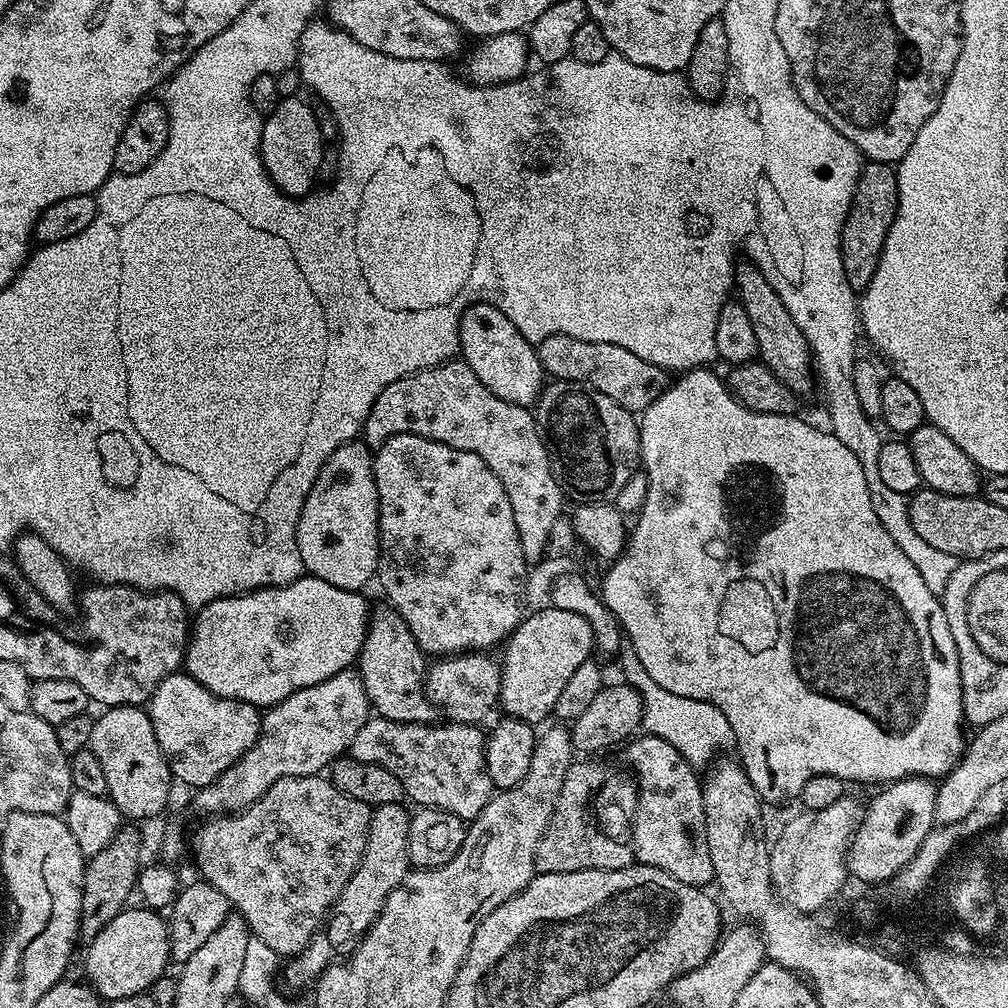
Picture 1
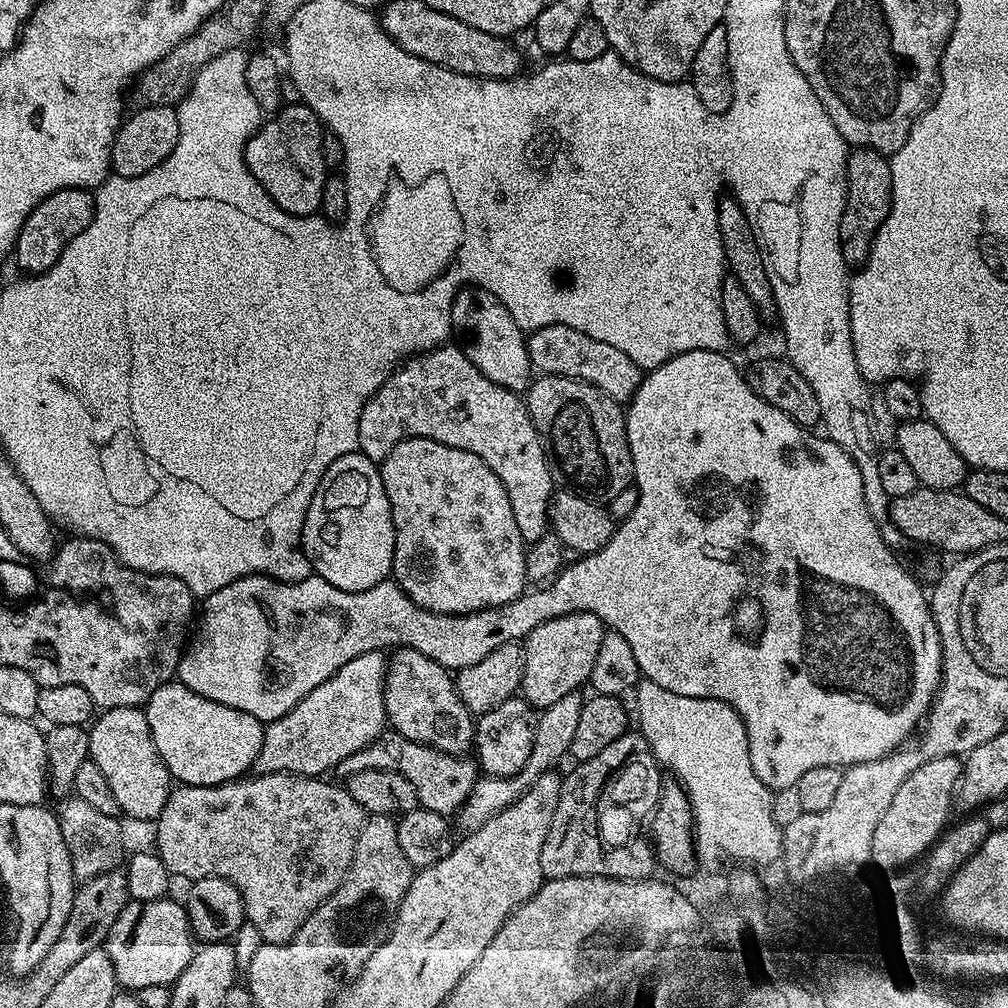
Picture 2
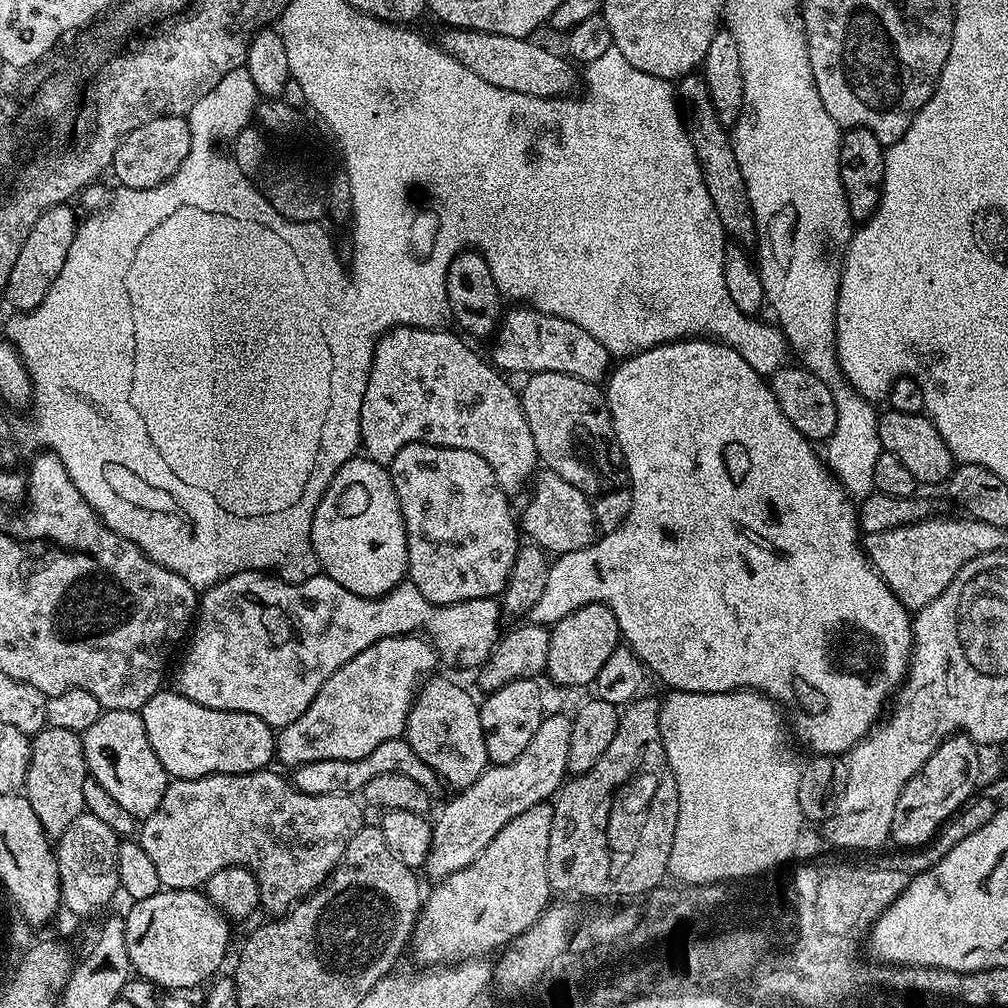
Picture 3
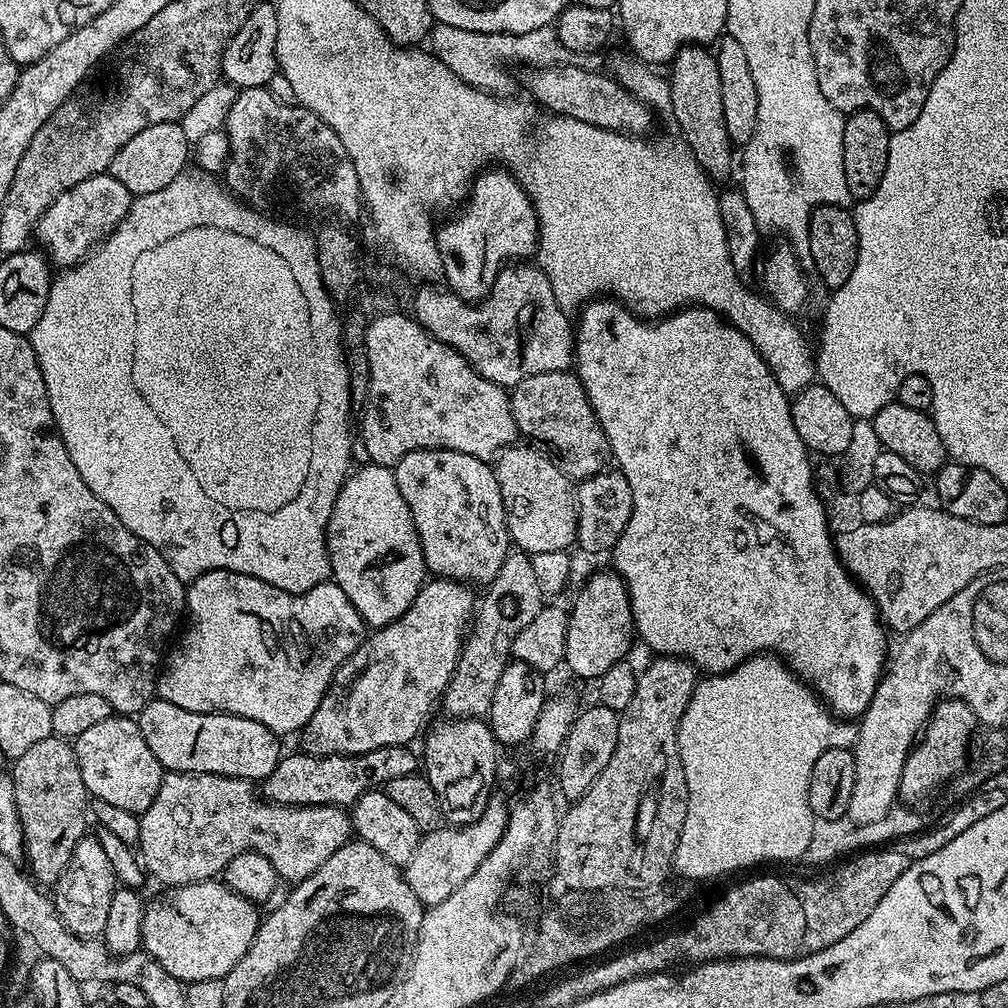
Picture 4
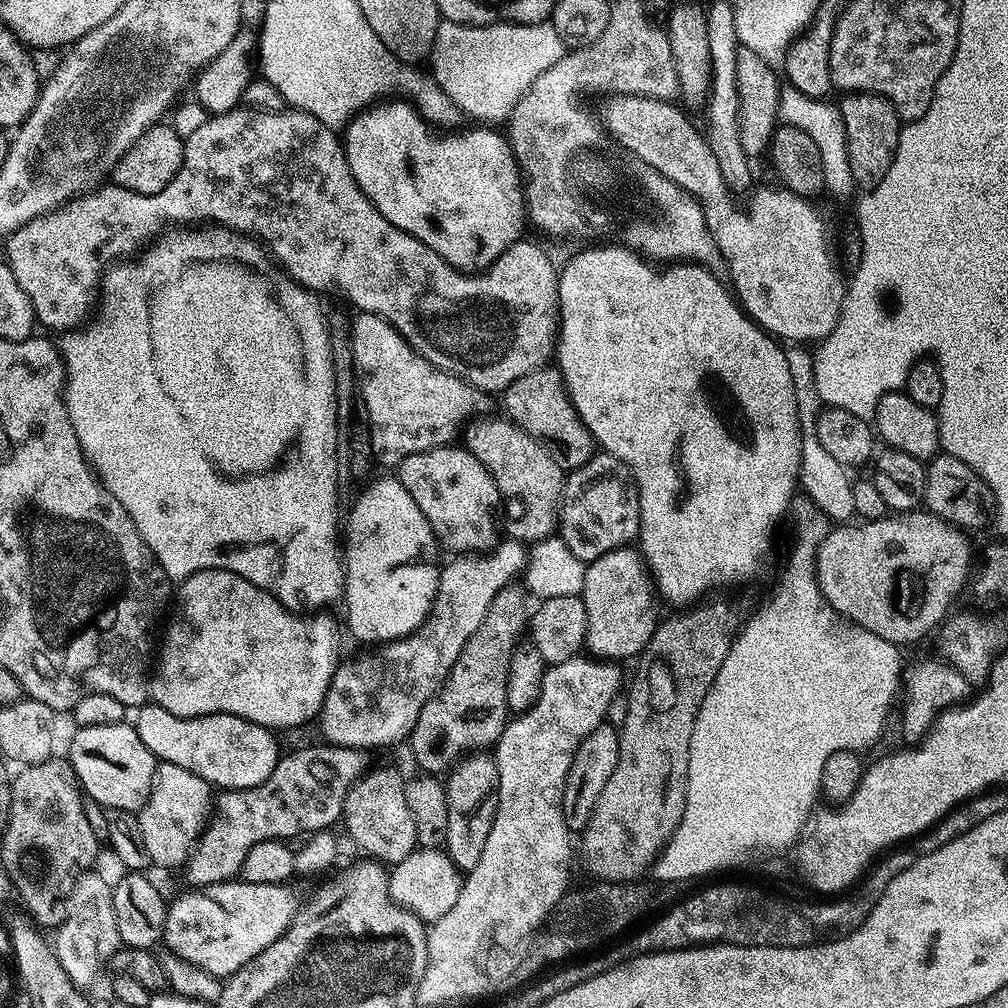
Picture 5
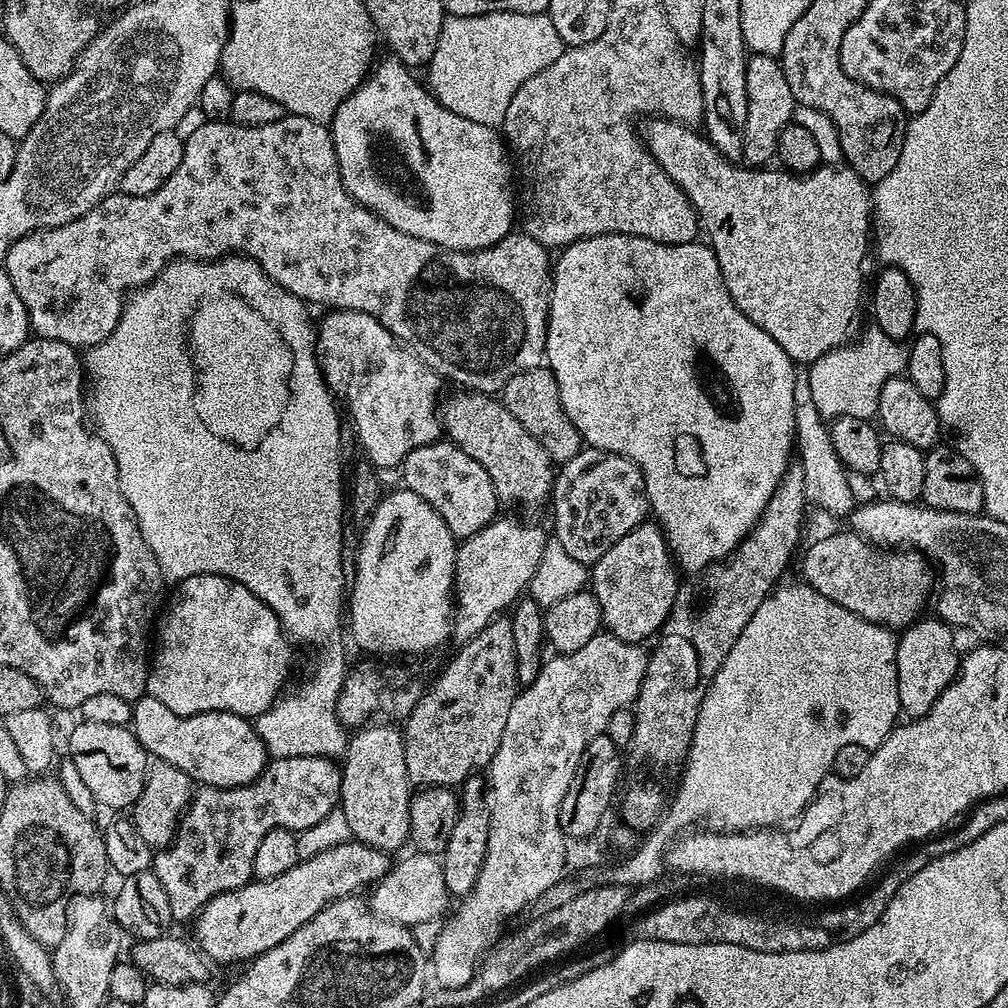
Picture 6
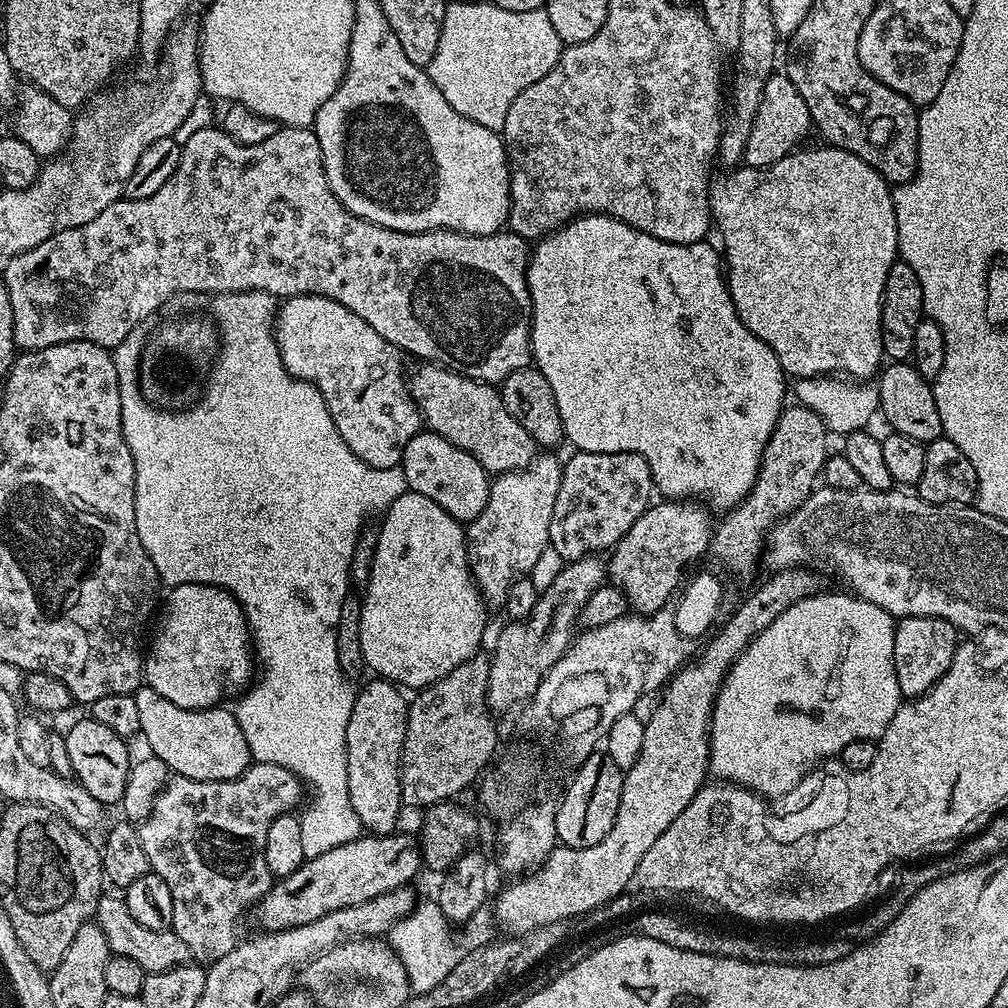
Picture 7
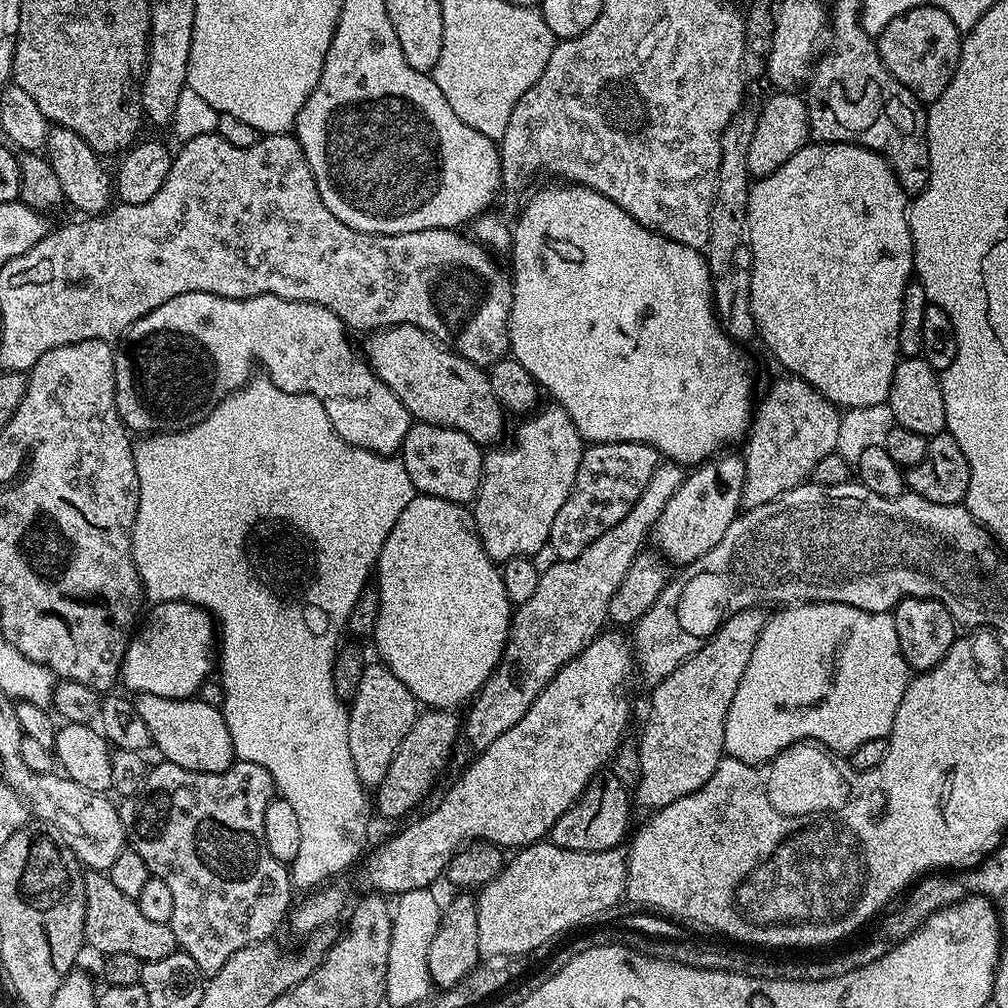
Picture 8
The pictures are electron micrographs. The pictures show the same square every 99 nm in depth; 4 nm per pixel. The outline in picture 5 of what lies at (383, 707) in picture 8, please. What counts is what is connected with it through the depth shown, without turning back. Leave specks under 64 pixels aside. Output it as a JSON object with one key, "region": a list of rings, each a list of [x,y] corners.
{"region":[[[392,768],[369,770],[348,791],[344,803],[342,825],[349,838],[364,851],[361,853],[365,857],[385,866],[395,866],[418,848],[414,817],[410,814],[410,806],[406,806],[405,783],[405,777],[400,777]]]}

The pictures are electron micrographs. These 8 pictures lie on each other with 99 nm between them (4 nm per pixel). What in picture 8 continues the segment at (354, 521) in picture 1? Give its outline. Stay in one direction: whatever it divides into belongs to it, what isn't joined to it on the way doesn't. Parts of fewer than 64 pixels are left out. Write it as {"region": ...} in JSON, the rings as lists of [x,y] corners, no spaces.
{"region":[[[413,495],[410,506],[406,506],[406,510],[402,510],[402,514],[398,514],[398,522],[394,522],[394,530],[390,530],[380,551],[380,557],[376,559],[374,584],[379,588],[380,605],[371,639],[376,640],[376,652],[380,655],[377,656],[379,663],[387,666],[394,674],[394,678],[398,678],[398,682],[402,682],[402,686],[406,686],[406,690],[410,690],[410,694],[415,700],[429,709],[456,710],[459,704],[467,705],[484,687],[492,671],[499,666],[500,658],[504,654],[504,643],[508,640],[508,628],[512,625],[514,611],[514,606],[508,601],[506,586],[500,577],[497,561],[490,559],[486,554],[471,511],[465,505],[446,502],[442,498]]]}

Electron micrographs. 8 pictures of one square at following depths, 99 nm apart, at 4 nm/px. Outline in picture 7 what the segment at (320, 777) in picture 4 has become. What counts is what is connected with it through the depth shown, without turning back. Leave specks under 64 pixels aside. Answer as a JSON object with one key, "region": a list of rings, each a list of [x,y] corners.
{"region":[[[253,762],[241,776],[229,780],[195,780],[173,775],[156,795],[150,814],[138,828],[142,850],[146,850],[149,869],[170,886],[170,898],[174,902],[171,931],[186,942],[193,961],[210,965],[236,948],[242,936],[240,919],[244,911],[259,904],[274,883],[272,873],[267,870],[244,872],[248,860],[255,856],[257,859],[263,849],[270,822],[279,816],[295,813],[301,807],[305,792],[302,781],[284,766]]]}

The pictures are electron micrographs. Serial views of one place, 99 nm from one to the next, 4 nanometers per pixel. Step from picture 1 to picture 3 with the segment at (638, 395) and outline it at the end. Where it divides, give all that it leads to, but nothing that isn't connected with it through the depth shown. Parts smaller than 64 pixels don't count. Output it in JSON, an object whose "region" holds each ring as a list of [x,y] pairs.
{"region":[[[512,306],[509,312],[507,309],[499,321],[492,342],[491,363],[504,374],[557,372],[600,382],[610,372],[610,354],[606,346],[594,338],[594,334],[586,334],[582,326],[574,326],[574,322],[566,322],[566,318],[537,312],[528,306]]]}

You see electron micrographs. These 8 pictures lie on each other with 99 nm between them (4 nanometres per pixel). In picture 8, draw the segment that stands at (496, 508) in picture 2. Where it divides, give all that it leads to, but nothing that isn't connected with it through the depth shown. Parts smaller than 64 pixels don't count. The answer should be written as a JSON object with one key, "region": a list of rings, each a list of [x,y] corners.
{"region":[[[413,423],[404,439],[402,459],[413,489],[419,495],[465,506],[475,501],[484,469],[484,452],[481,445],[474,443],[466,434],[437,424]]]}

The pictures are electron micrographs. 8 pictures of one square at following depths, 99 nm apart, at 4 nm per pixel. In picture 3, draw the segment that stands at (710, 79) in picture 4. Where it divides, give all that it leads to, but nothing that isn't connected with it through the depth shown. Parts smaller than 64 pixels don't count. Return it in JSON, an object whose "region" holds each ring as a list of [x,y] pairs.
{"region":[[[689,74],[680,77],[678,103],[682,109],[684,126],[688,129],[688,137],[694,146],[694,154],[698,158],[698,166],[702,170],[702,178],[706,182],[706,191],[710,194],[710,202],[714,202],[714,210],[721,226],[733,241],[745,246],[751,245],[756,238],[756,223],[750,198],[746,194],[746,182],[732,149],[729,129],[718,122],[718,114],[714,110],[714,102],[710,102],[710,90],[703,75]]]}

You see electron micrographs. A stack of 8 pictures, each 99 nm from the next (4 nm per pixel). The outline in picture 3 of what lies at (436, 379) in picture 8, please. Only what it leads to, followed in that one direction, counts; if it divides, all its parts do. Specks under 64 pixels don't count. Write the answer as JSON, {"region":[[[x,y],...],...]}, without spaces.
{"region":[[[547,470],[535,473],[531,488],[532,497],[524,508],[524,520],[522,516],[522,532],[528,535],[525,537],[530,538],[531,543],[549,554],[559,554],[582,550],[597,539],[598,529],[589,493],[578,490],[578,486],[570,486],[570,482]]]}

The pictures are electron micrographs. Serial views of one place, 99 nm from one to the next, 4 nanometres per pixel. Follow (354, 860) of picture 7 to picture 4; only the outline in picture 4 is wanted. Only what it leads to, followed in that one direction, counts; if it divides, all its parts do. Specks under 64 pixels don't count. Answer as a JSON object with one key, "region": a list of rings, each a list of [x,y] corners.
{"region":[[[219,879],[201,880],[199,884],[182,884],[164,890],[157,900],[148,900],[142,918],[142,938],[140,943],[159,962],[167,973],[183,981],[185,985],[204,984],[208,980],[223,981],[224,977],[242,962],[246,950],[254,942],[260,928],[261,913],[256,913],[257,905],[230,890]]]}

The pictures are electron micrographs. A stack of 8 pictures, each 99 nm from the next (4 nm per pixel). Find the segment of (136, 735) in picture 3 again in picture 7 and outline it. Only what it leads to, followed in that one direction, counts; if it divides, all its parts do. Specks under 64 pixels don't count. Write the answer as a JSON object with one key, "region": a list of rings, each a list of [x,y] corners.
{"region":[[[91,718],[80,720],[64,737],[66,750],[69,751],[70,766],[72,776],[76,783],[81,784],[98,802],[105,806],[111,804],[119,805],[124,798],[126,788],[126,778],[128,777],[128,765],[130,755],[125,737],[114,734],[114,730],[109,730],[102,726],[102,722]]]}

